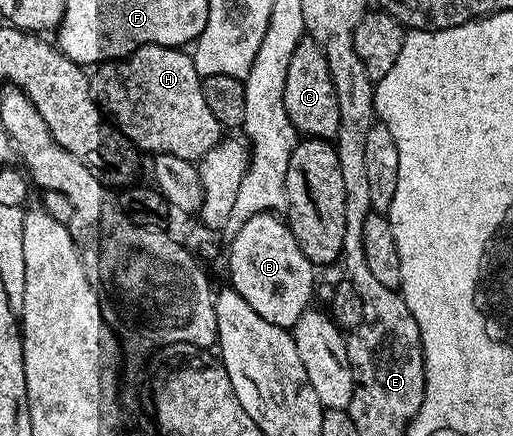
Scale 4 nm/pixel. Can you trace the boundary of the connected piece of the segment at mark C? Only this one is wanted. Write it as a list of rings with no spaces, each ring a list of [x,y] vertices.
[[[301,38],[295,44],[291,64],[287,64],[287,84],[283,88],[283,106],[298,135],[305,138],[333,140],[342,133],[339,96],[335,96],[335,84],[327,68],[327,56],[314,38]]]

